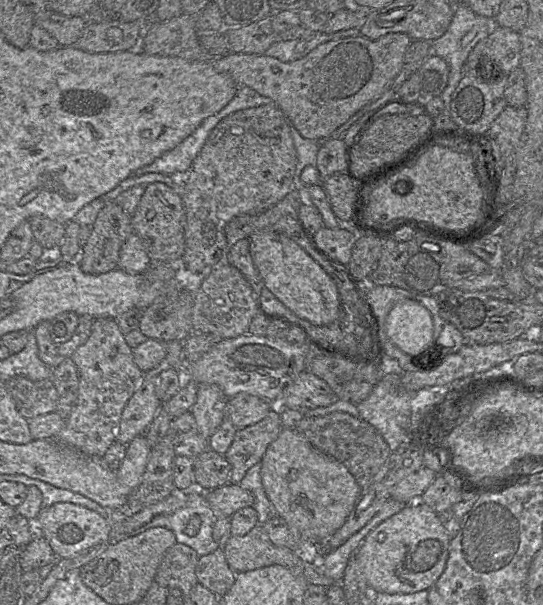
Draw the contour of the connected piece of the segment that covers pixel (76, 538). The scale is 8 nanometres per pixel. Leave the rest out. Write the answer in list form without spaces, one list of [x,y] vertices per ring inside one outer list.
[[[71,503],[43,507],[36,520],[37,533],[50,544],[57,559],[68,559],[109,539],[111,524],[97,512]]]

